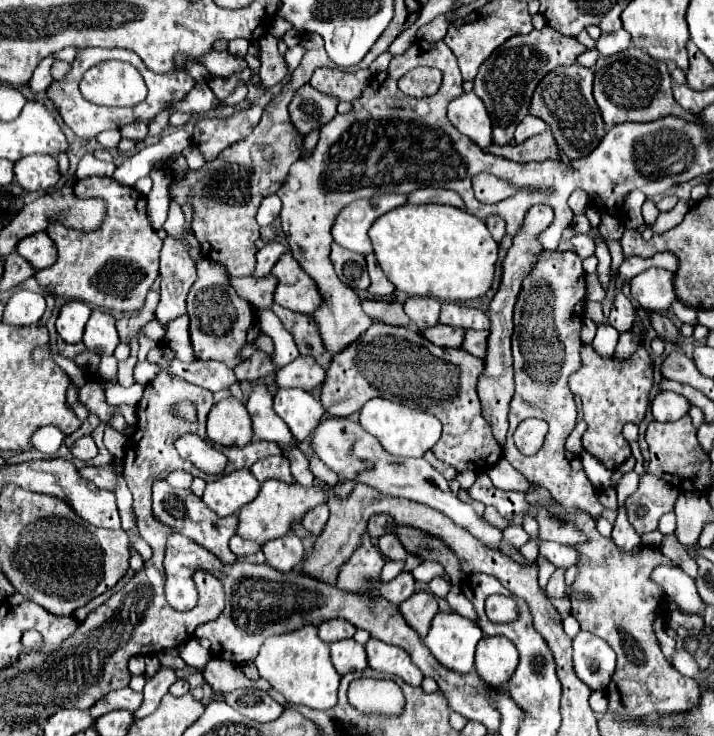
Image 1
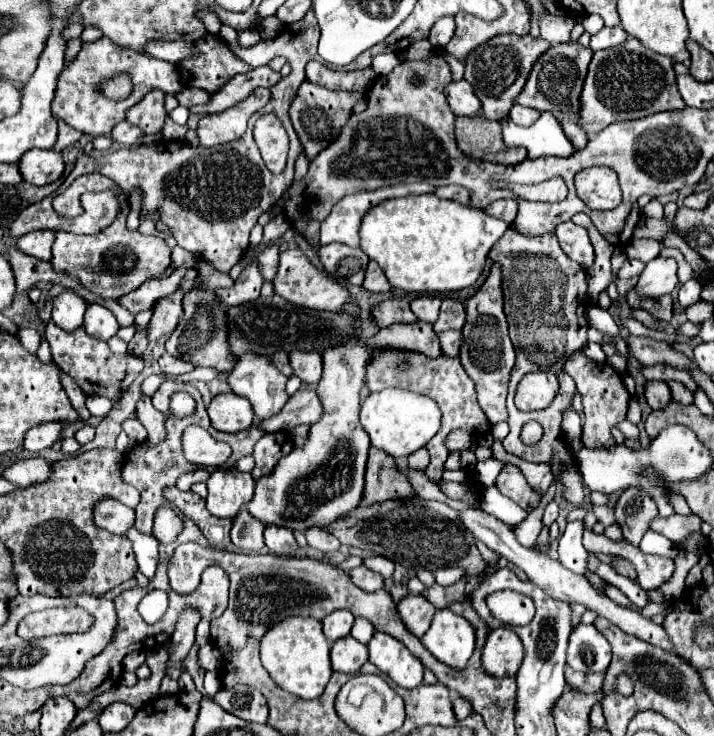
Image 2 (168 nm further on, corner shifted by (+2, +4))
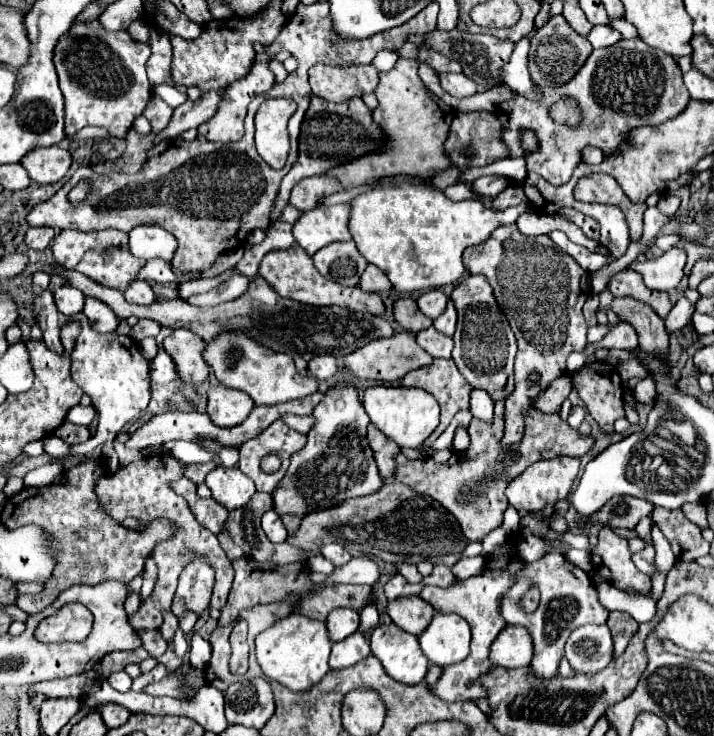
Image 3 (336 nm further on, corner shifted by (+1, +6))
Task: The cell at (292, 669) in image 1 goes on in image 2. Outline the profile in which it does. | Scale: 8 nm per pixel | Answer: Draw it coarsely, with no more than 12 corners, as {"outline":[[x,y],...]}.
{"outline":[[287,616],[261,638],[261,664],[303,700],[333,674],[319,620]]}

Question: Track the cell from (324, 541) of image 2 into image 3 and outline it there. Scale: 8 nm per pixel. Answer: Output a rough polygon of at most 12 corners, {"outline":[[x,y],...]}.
{"outline":[[340,544],[322,546],[322,556],[342,566],[350,554]]}

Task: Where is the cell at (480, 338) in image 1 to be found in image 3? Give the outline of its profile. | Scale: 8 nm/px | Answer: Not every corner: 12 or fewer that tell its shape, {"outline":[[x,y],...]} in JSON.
{"outline":[[434,326],[418,332],[418,344],[434,358],[450,358],[452,338]]}

